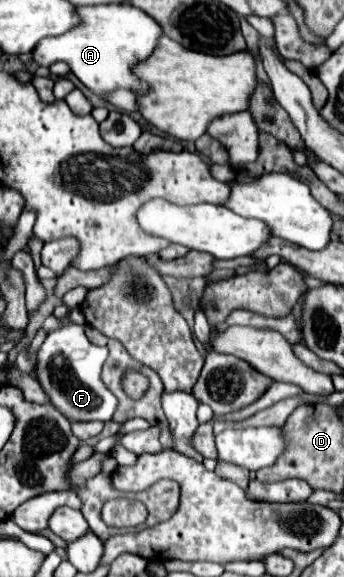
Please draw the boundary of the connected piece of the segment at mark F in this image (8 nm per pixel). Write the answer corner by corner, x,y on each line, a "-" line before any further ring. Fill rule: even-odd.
65,324
47,334
43,346
37,352
37,380
51,398
51,404
69,420
101,420
113,418
117,398
101,382
101,366
107,358
107,348
99,348
89,342
83,326
-
55,356
63,358
61,366
53,366

